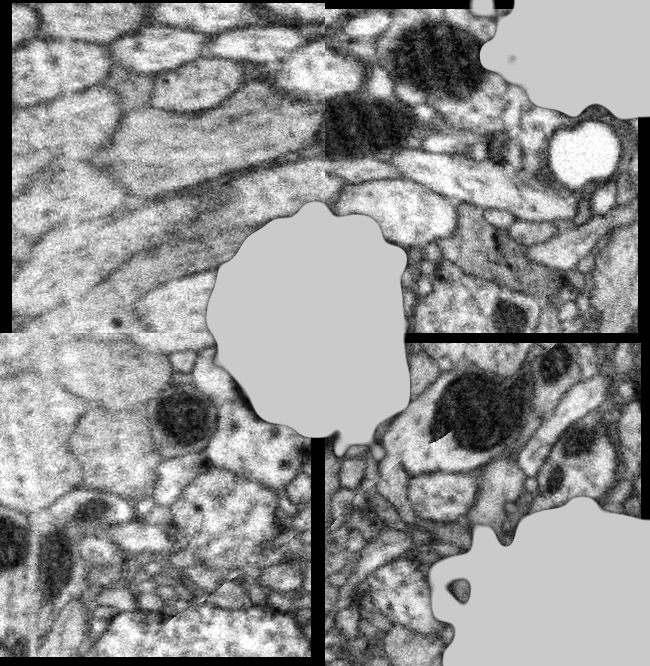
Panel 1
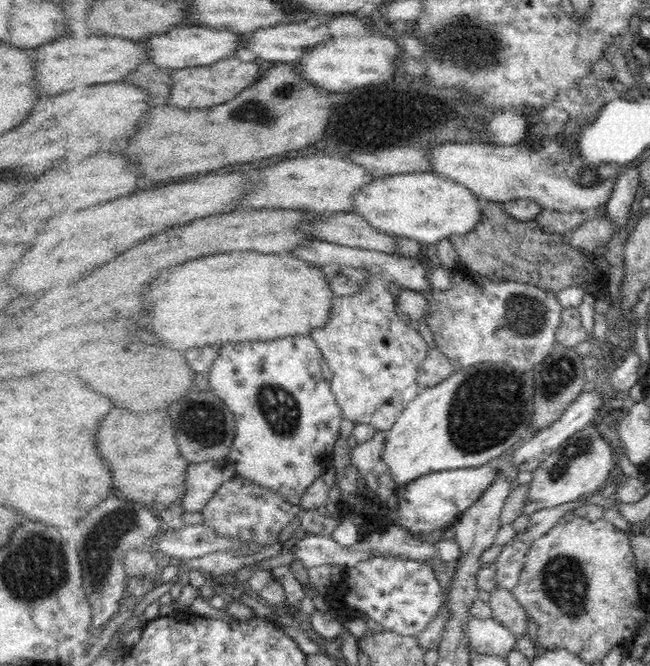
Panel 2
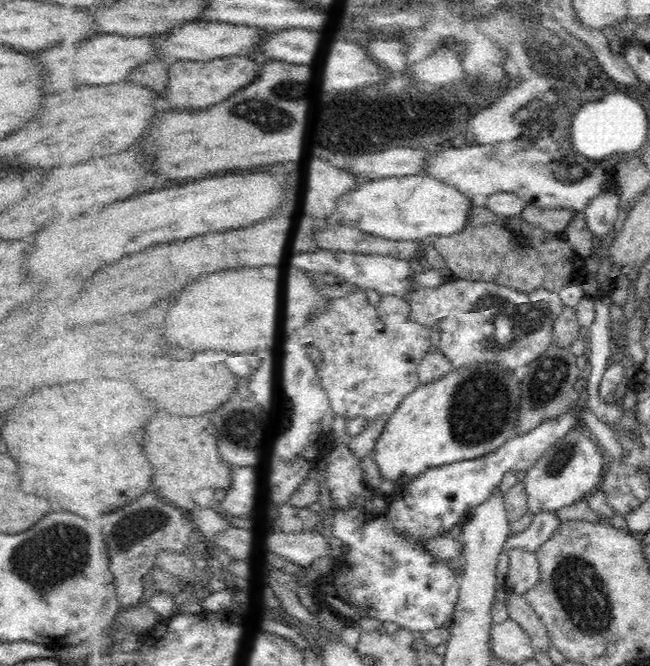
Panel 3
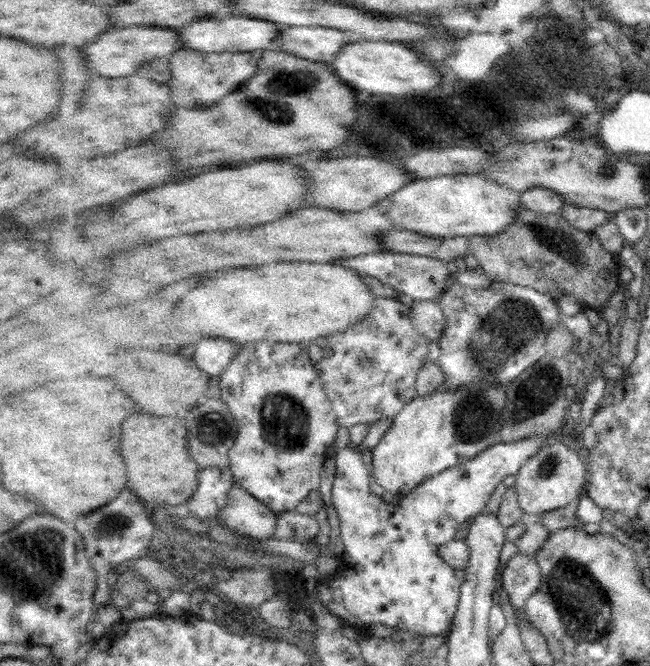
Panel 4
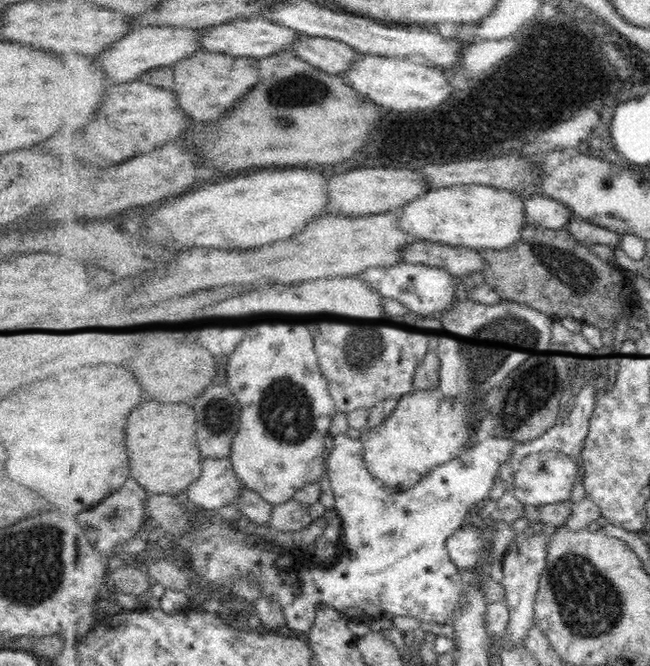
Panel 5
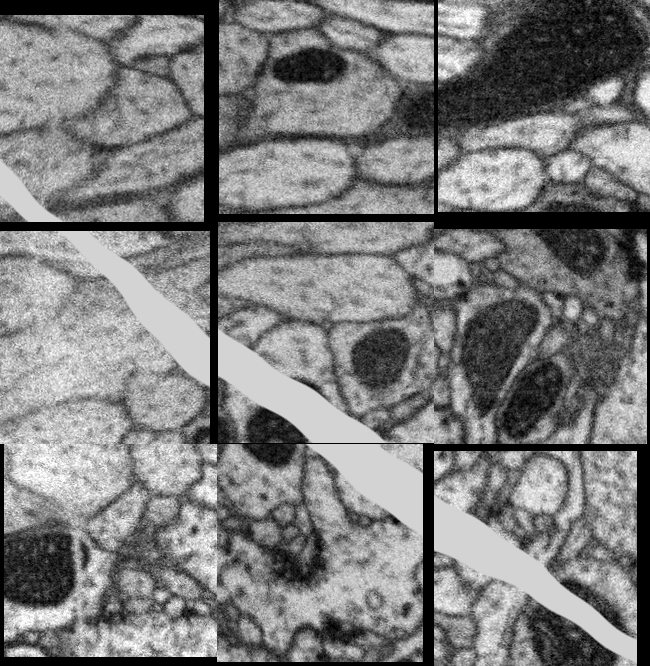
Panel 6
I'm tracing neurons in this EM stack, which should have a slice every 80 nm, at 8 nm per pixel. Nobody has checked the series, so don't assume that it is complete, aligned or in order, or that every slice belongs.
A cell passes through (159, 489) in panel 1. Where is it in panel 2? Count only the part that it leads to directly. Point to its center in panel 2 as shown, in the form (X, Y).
(207, 478)

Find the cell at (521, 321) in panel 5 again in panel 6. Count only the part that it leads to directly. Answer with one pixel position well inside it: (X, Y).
(500, 331)

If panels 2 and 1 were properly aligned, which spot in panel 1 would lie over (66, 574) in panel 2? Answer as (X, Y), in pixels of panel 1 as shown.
(26, 557)

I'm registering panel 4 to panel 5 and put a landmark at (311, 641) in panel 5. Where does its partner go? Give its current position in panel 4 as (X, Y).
(311, 648)

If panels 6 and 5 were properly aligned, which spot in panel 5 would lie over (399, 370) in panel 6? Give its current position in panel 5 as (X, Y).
(378, 365)

